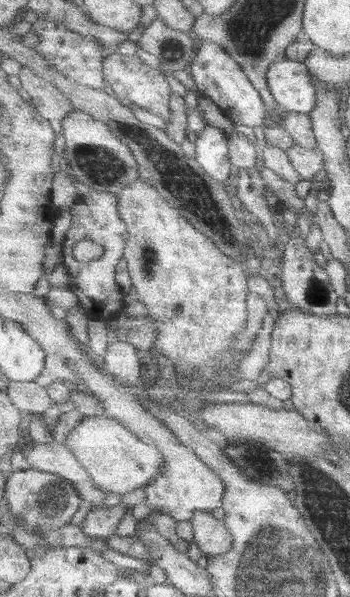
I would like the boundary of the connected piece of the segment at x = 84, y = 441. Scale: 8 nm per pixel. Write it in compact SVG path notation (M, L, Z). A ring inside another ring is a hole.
M99 412L89 417L84 416L80 424L69 433L65 446L90 472L91 480L106 494L122 496L134 494L137 488L145 490L149 482L161 475L165 465L163 454L155 446L143 442L119 420L103 416Z

